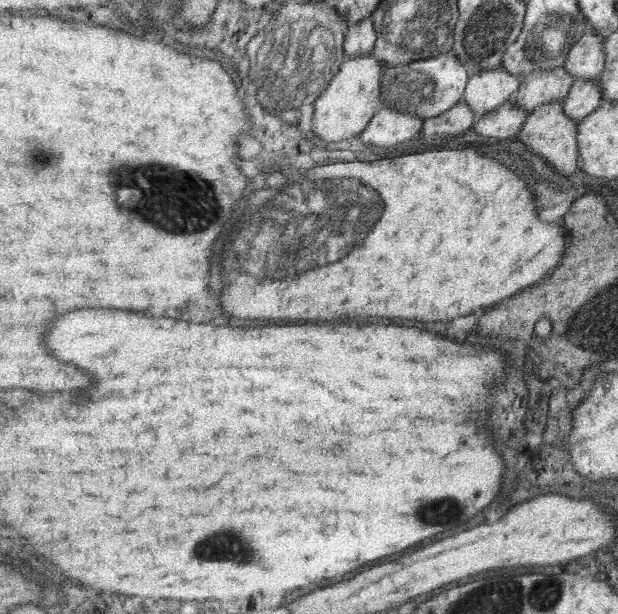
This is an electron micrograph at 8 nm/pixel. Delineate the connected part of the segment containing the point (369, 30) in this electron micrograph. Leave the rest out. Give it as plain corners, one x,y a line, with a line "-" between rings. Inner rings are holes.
368,16
360,23
349,25
346,33
346,56
350,59
373,54
378,40
373,16

